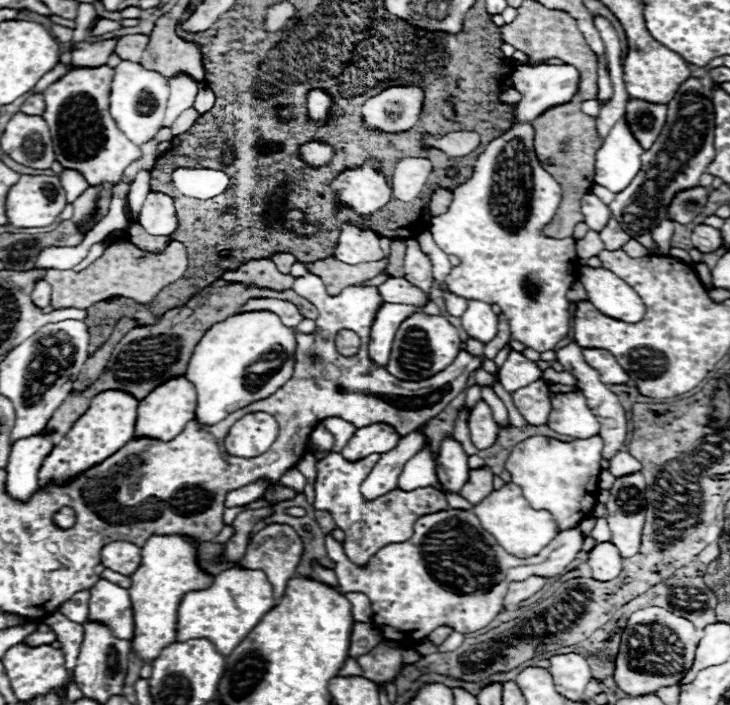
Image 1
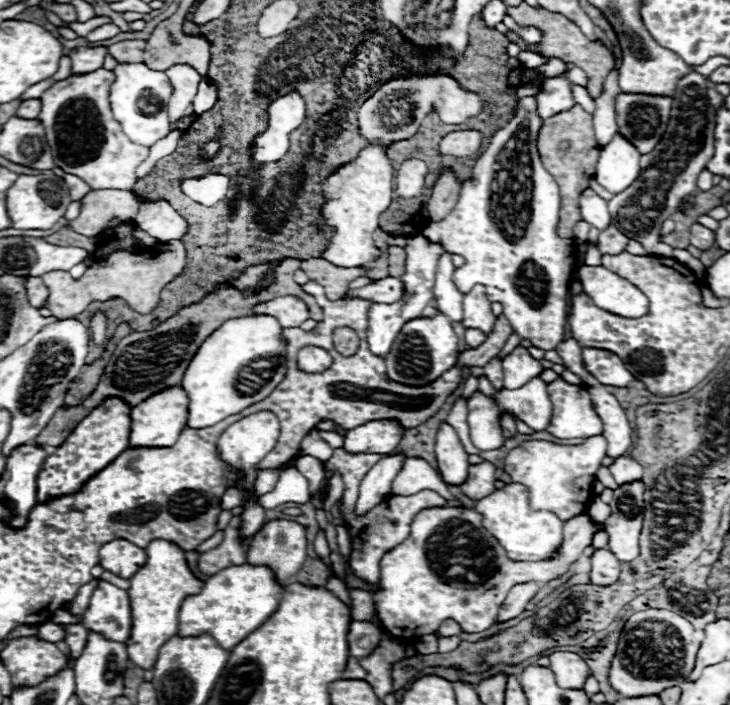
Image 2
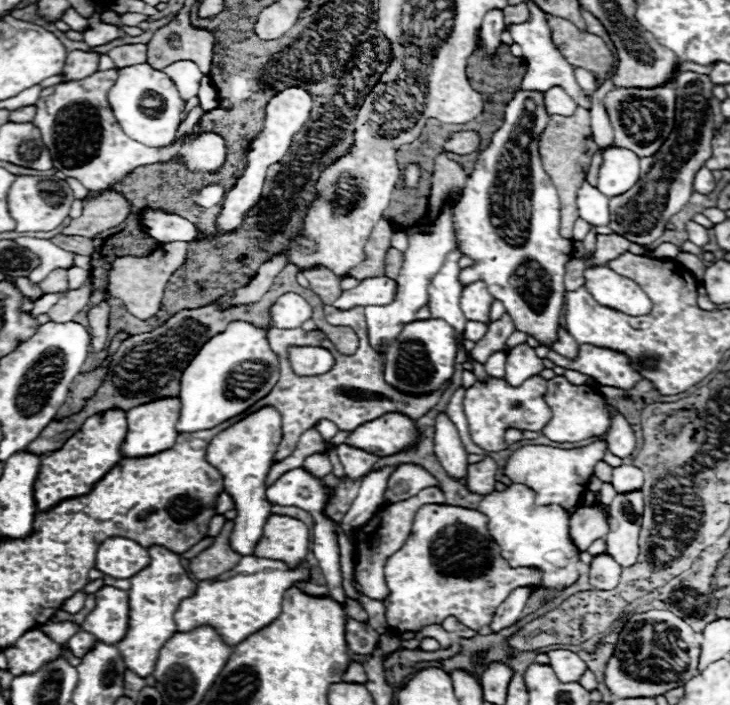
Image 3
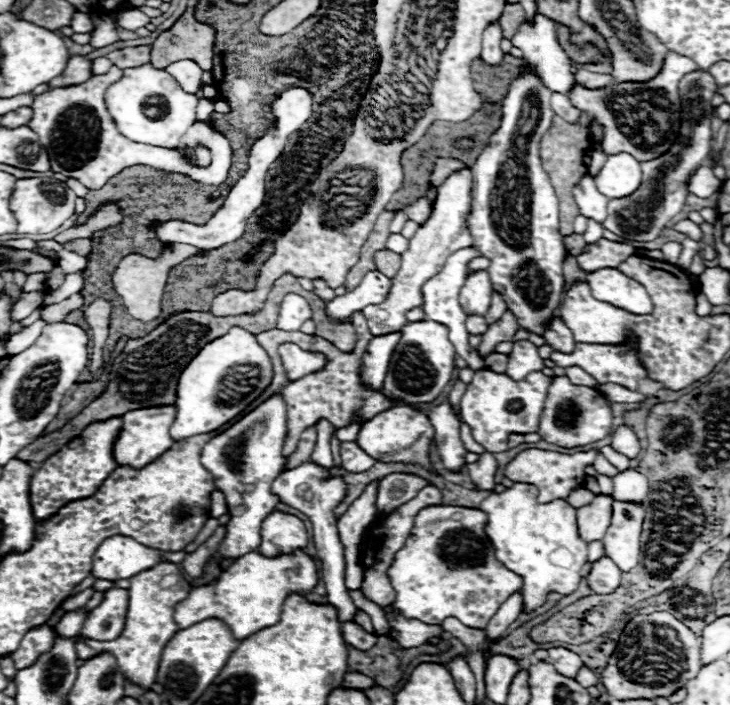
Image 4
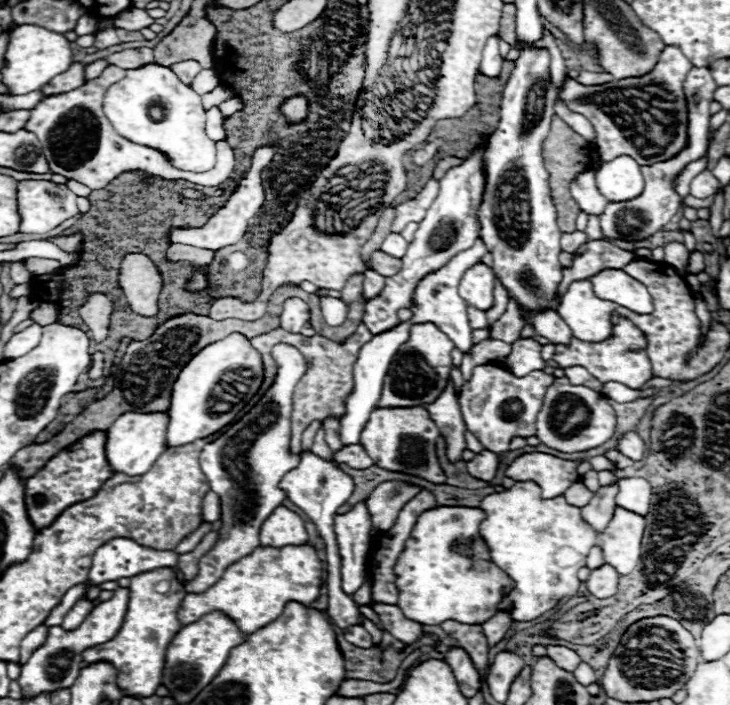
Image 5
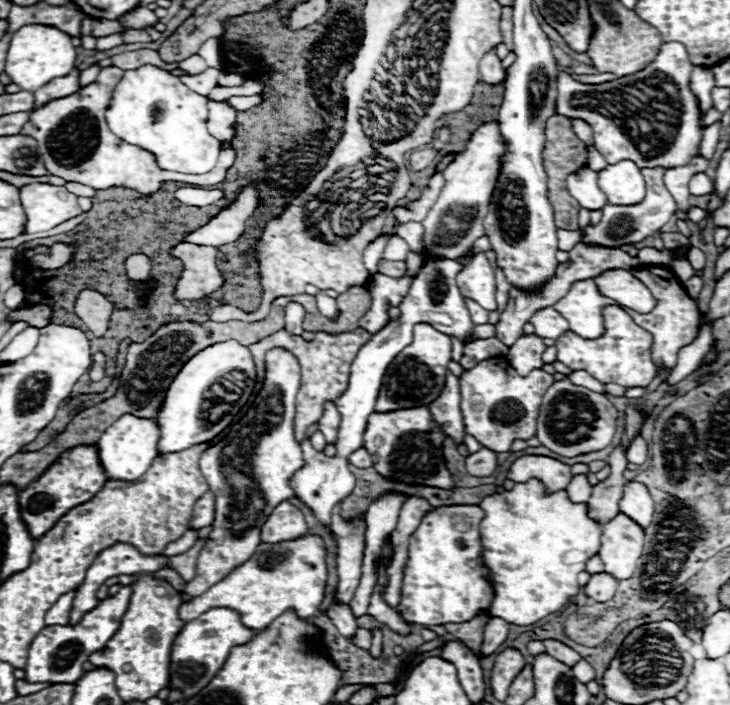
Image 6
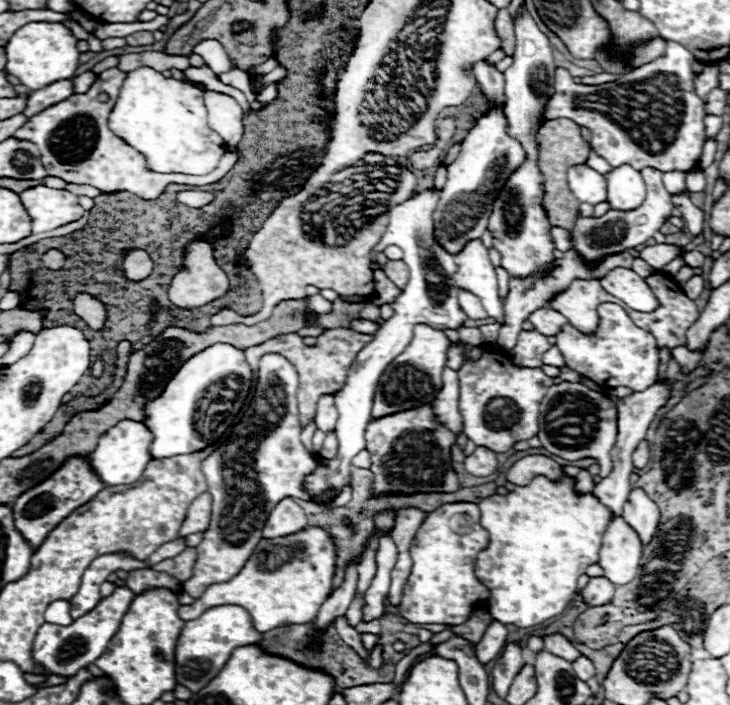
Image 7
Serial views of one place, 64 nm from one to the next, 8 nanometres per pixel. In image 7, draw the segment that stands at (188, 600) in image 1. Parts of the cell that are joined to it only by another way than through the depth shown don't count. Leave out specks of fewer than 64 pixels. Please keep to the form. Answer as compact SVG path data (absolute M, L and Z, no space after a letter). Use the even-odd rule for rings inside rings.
M306 526L304 530L282 536L276 540L260 540L248 564L224 584L212 584L204 596L196 598L190 606L180 606L178 616L182 620L196 620L210 606L238 604L244 606L260 632L268 632L282 626L306 624L310 622L320 604L332 592L332 580L336 574L336 550L330 532L322 526ZM300 558L300 560L298 560Z

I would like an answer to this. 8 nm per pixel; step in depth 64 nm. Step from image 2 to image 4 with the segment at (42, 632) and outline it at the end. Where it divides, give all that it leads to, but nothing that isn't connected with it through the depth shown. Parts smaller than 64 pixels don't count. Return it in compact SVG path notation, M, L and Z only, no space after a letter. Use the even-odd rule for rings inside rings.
M80 608L80 610L76 610L76 612L66 612L66 614L62 616L62 620L60 620L54 628L58 630L60 636L76 636L76 634L80 632L86 616L88 616L88 612L86 612L84 608Z

